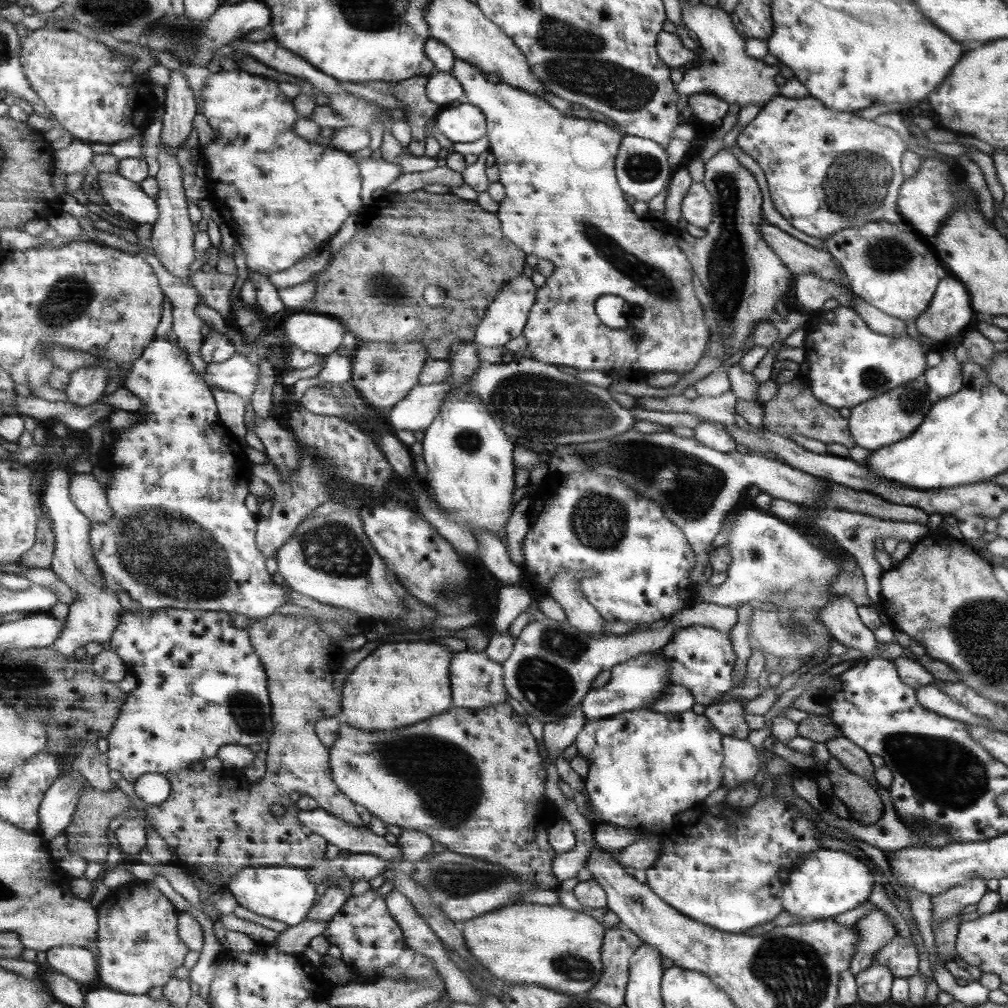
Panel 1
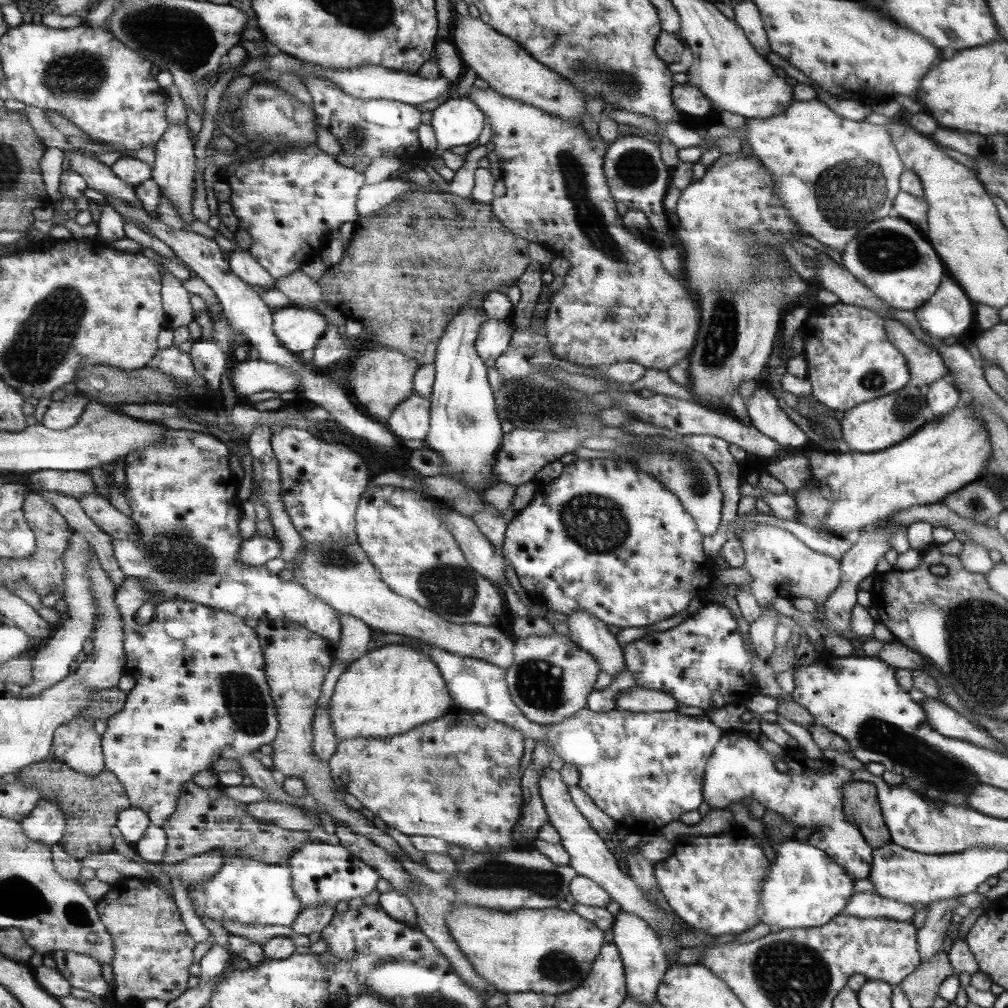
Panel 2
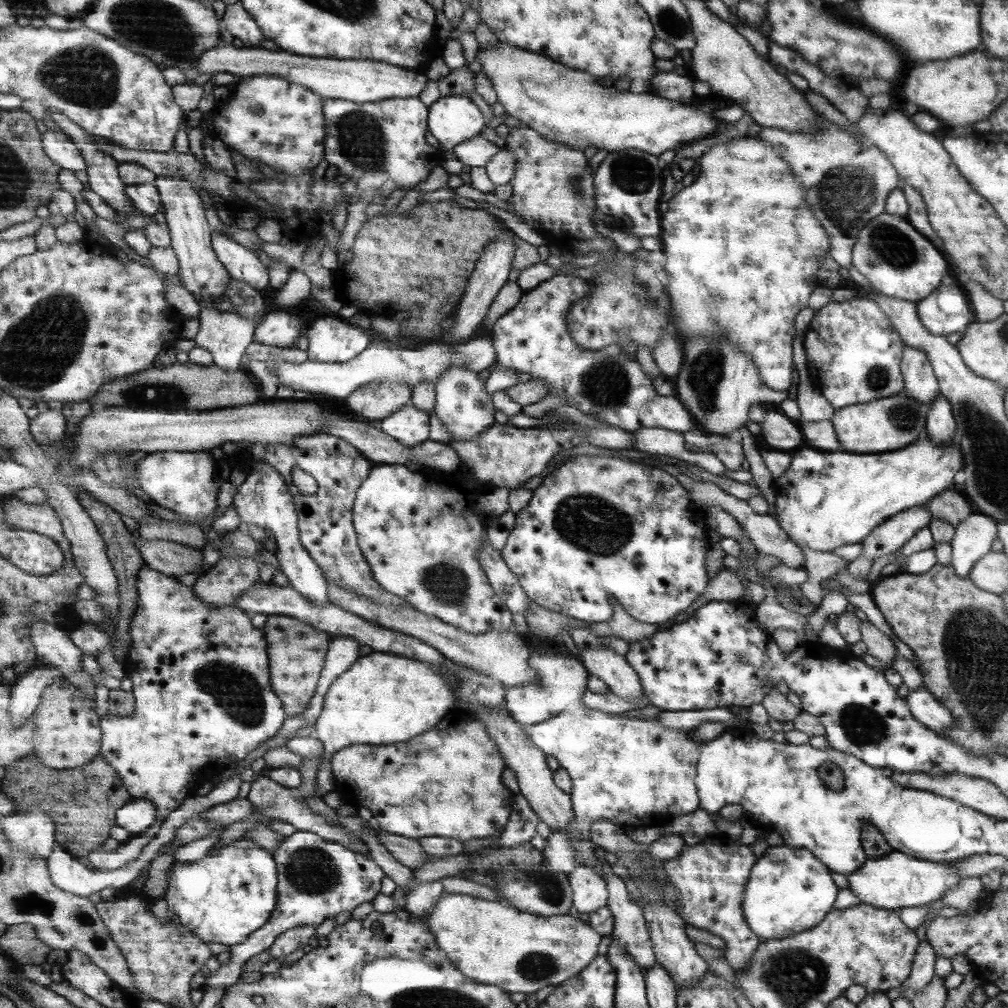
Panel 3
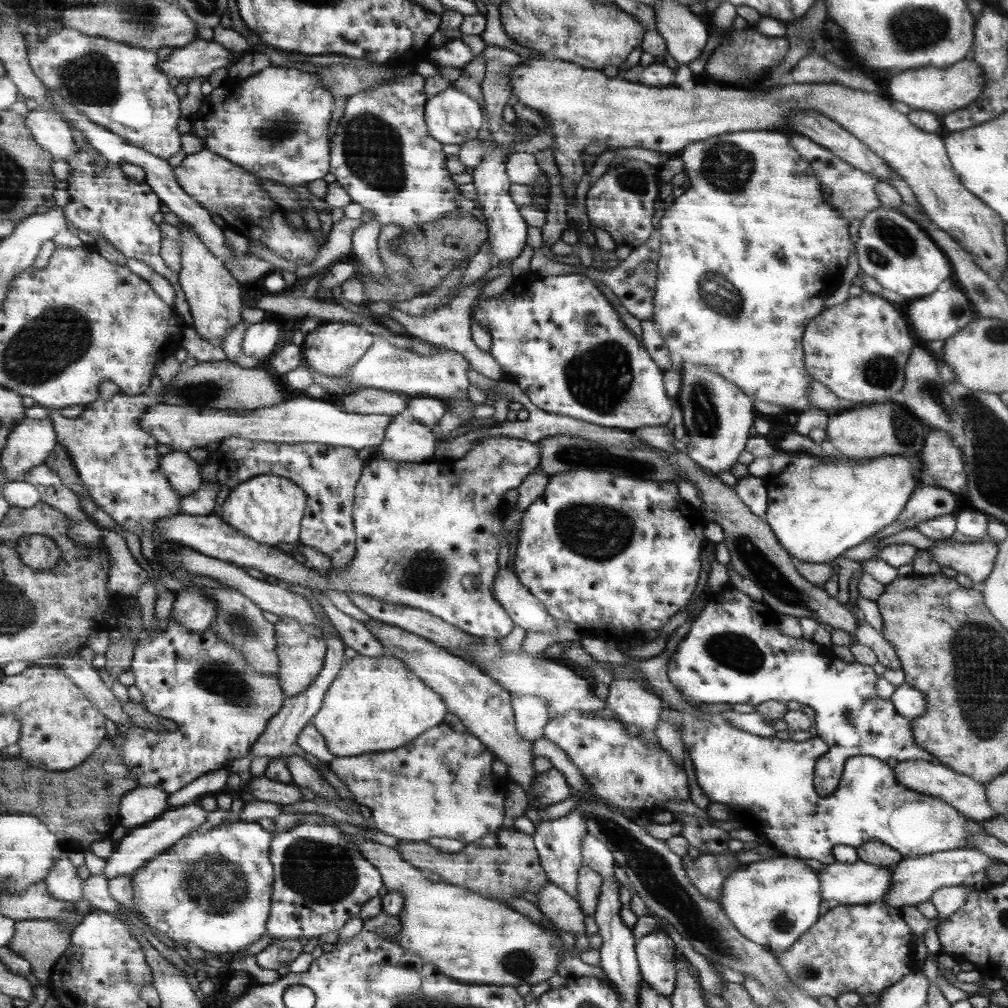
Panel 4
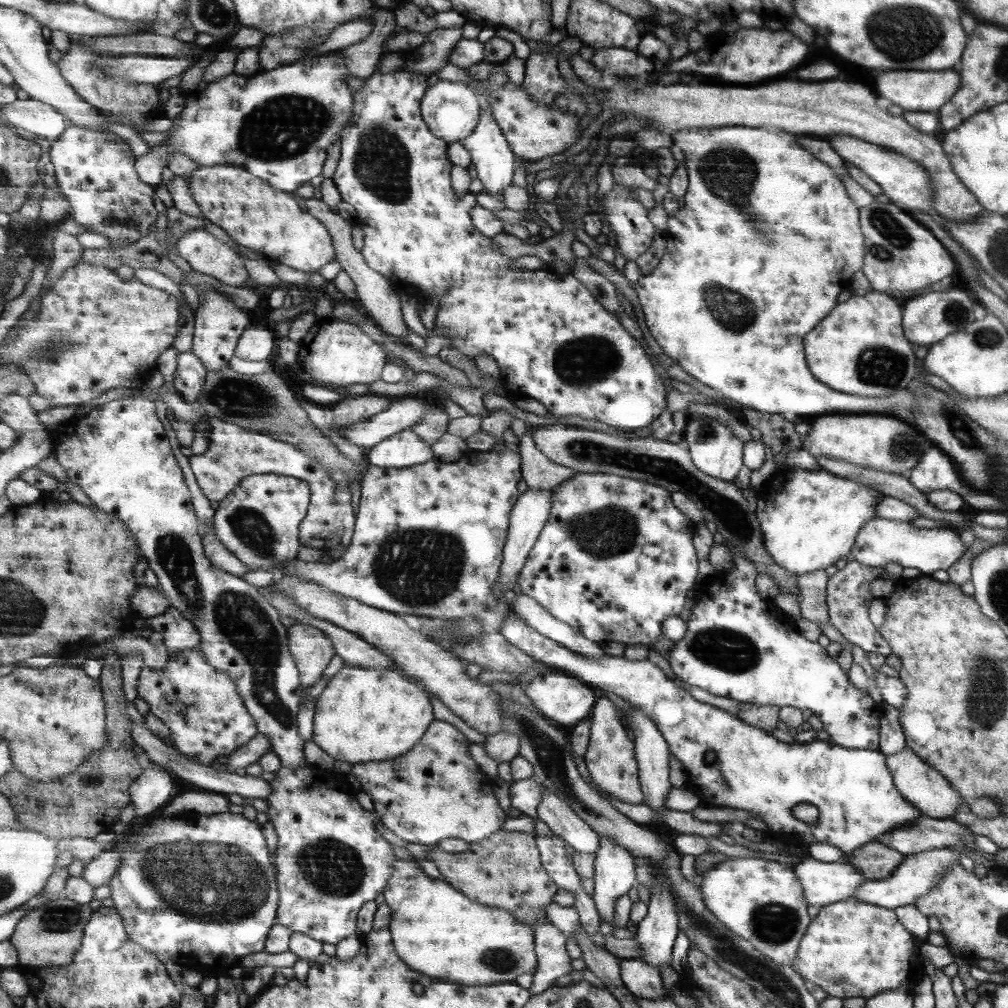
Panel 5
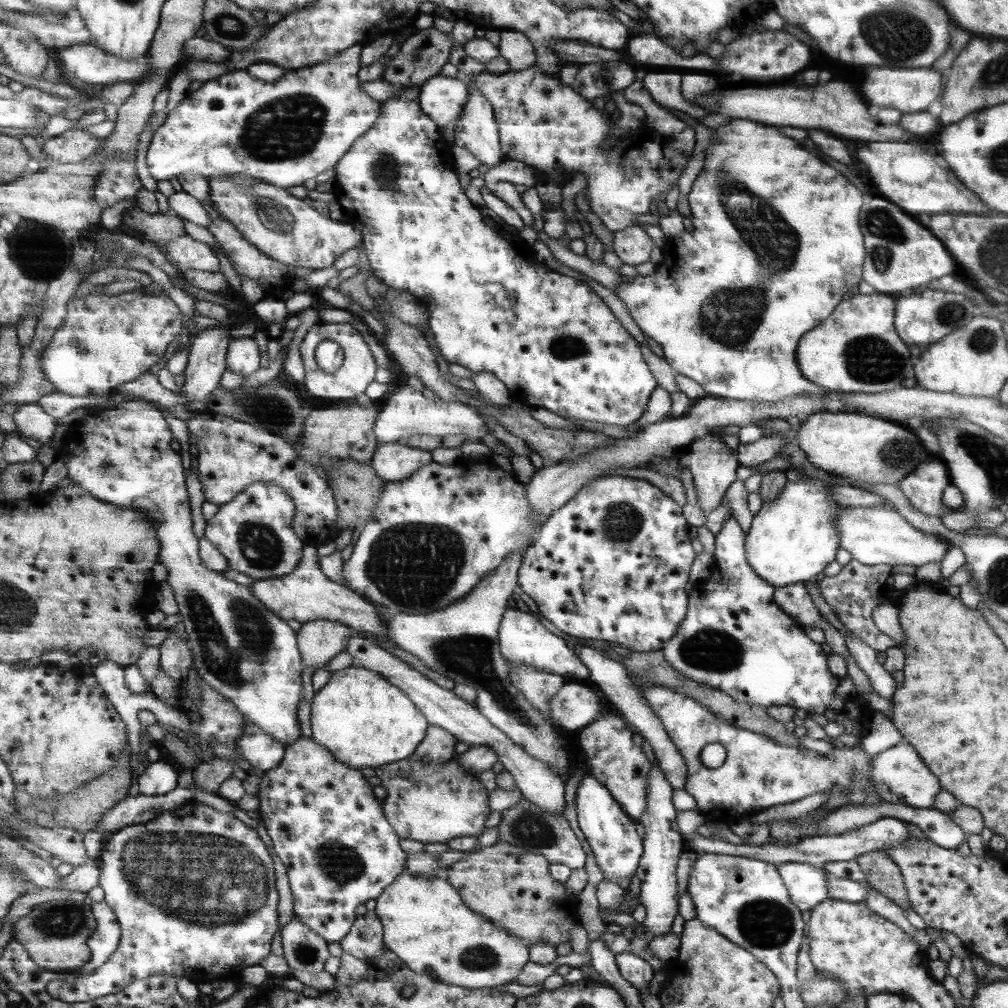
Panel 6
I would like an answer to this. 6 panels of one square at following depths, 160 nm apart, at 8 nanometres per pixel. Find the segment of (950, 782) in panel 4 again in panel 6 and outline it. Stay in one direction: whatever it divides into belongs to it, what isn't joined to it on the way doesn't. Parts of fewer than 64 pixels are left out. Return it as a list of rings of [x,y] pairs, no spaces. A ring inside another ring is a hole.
[[[905,742],[897,743],[872,758],[871,779],[881,801],[904,804],[911,808],[934,808],[935,796],[941,790],[938,777],[925,766],[918,753]]]

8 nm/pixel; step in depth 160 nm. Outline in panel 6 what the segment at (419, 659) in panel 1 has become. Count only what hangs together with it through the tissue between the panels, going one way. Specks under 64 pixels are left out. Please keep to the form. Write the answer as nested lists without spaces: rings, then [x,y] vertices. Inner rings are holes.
[[[359,666],[331,672],[323,690],[312,700],[312,707],[312,739],[351,769],[373,769],[408,758],[425,738],[429,725],[401,689],[378,672]]]

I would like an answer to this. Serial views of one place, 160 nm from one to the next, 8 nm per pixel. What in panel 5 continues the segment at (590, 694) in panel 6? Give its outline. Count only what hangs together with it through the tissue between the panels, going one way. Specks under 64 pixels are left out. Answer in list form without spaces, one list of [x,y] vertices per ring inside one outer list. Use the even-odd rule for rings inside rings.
[[[549,670],[543,676],[535,677],[523,692],[545,719],[565,732],[575,727],[579,720],[589,717],[591,708],[594,708],[591,704],[594,704],[595,696],[589,688],[585,688],[581,681],[577,682],[575,678],[567,677],[565,674],[554,670]]]

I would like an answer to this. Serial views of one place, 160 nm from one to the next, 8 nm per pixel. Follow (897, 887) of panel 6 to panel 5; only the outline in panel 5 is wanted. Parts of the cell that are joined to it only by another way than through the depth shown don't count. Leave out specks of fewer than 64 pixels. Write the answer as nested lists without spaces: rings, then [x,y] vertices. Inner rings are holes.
[[[871,841],[854,848],[845,862],[858,869],[867,879],[881,880],[891,875],[904,858],[895,849]]]

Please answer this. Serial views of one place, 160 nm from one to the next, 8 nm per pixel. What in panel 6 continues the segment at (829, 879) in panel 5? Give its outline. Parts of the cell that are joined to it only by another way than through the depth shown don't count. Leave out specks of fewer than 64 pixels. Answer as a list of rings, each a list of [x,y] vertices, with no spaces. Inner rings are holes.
[[[784,862],[777,865],[790,900],[803,912],[811,910],[817,903],[830,898],[826,888],[826,873],[822,868],[801,862]]]

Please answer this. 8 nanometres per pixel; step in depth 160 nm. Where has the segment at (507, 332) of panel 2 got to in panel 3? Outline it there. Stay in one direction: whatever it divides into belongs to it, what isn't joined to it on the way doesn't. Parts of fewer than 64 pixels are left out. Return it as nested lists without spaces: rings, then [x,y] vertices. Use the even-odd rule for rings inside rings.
[[[477,335],[457,347],[442,344],[421,344],[415,349],[394,348],[379,338],[368,341],[368,345],[357,356],[338,363],[315,362],[307,359],[302,363],[282,362],[276,373],[279,382],[293,390],[303,390],[309,394],[327,394],[335,398],[345,398],[360,386],[384,380],[398,382],[413,388],[420,382],[435,384],[448,368],[460,366],[484,375],[488,366],[495,360],[495,353],[489,336]]]

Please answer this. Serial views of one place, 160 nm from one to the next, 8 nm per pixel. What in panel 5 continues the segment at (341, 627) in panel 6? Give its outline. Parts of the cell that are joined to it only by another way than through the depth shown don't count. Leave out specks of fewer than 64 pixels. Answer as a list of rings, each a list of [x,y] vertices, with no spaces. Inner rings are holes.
[[[295,623],[289,628],[290,652],[300,670],[302,686],[309,689],[322,680],[327,664],[336,656],[329,638],[315,626]]]

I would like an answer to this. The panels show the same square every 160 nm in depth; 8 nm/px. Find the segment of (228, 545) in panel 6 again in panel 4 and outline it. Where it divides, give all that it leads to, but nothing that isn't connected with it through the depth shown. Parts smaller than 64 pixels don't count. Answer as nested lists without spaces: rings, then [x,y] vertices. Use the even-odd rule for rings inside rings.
[[[261,475],[251,480],[246,480],[239,487],[235,487],[229,492],[229,495],[221,506],[220,515],[223,520],[227,521],[235,530],[242,532],[245,536],[252,538],[259,544],[267,546],[277,546],[281,542],[287,544],[296,544],[300,542],[302,533],[302,522],[305,518],[308,508],[308,494],[300,484],[284,476]]]

